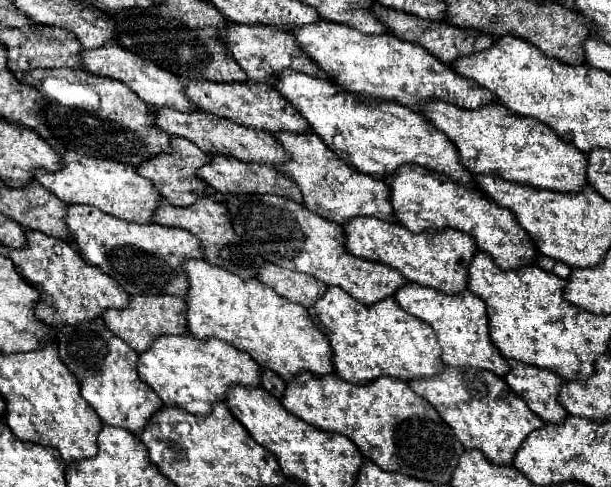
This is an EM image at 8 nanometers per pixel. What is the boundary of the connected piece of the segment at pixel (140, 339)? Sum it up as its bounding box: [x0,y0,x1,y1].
[101,295,187,353]

